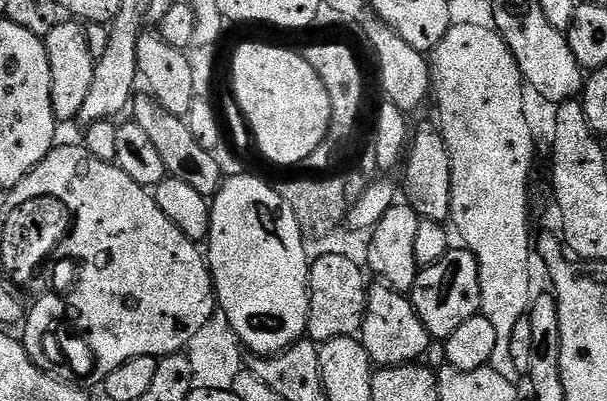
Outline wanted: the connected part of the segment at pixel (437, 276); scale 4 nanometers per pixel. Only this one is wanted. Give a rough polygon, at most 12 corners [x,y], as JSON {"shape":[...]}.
{"shape":[[449,248],[410,294],[432,339],[480,313],[476,257]]}

